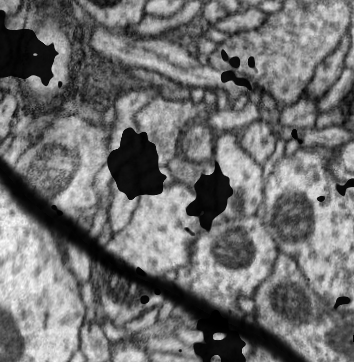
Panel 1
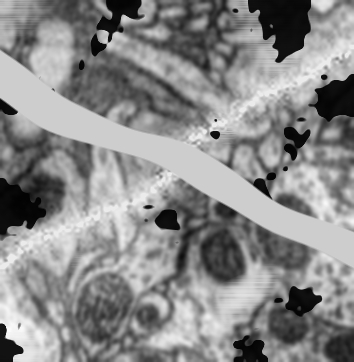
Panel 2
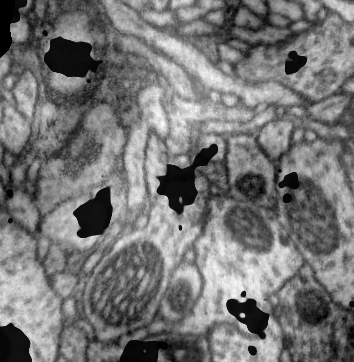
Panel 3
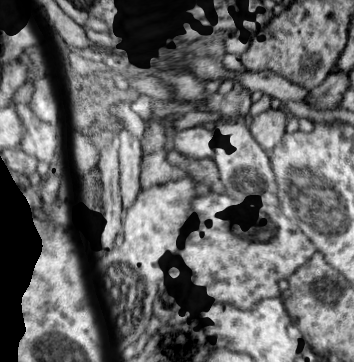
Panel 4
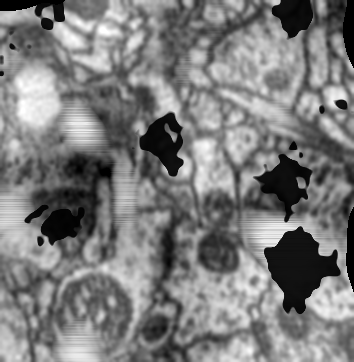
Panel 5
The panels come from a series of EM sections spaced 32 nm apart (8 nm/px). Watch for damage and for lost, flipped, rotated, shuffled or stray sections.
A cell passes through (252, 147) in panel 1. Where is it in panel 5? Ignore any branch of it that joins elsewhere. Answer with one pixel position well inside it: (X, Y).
(240, 143)

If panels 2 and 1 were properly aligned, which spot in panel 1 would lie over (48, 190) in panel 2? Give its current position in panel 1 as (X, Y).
(60, 165)

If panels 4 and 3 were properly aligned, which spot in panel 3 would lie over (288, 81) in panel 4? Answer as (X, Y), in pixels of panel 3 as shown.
(298, 91)

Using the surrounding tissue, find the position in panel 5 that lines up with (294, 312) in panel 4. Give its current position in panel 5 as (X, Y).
(266, 343)

